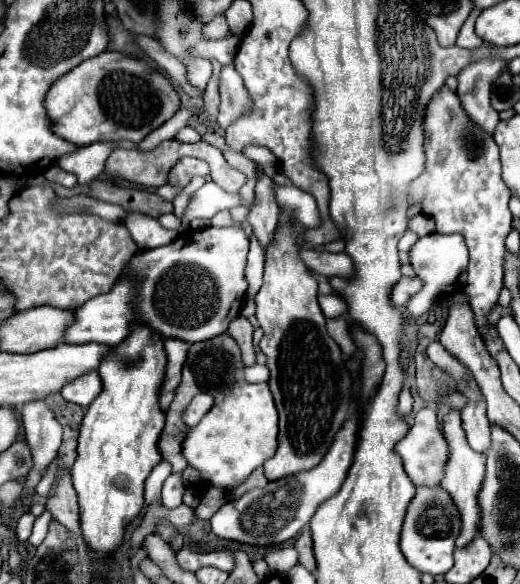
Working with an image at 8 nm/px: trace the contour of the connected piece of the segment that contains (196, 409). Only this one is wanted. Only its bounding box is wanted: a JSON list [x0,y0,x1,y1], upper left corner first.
[185,393,213,427]

